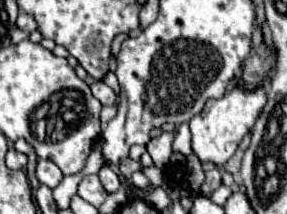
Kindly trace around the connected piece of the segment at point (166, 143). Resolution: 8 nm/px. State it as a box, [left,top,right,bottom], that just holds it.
[146,132,176,170]

